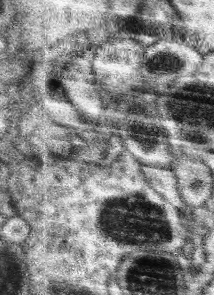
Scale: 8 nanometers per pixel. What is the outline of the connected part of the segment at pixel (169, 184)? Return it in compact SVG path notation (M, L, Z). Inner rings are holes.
M144 165L143 171L150 185L154 186L162 196L178 208L185 208L189 214L192 212L192 206L189 206L180 193L180 180L173 168Z

